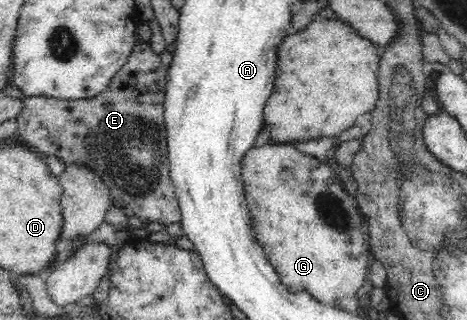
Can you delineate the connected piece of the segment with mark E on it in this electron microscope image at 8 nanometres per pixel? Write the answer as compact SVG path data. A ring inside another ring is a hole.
M139 42L131 62L124 65L111 80L108 88L93 96L78 100L64 98L25 97L22 110L17 116L17 133L28 148L39 155L62 158L66 164L84 165L102 179L108 187L111 199L121 200L130 206L138 219L157 222L161 225L174 224L180 220L178 201L170 176L166 158L166 126L164 126L164 92L167 68L162 65L160 55L155 53L149 42Z

